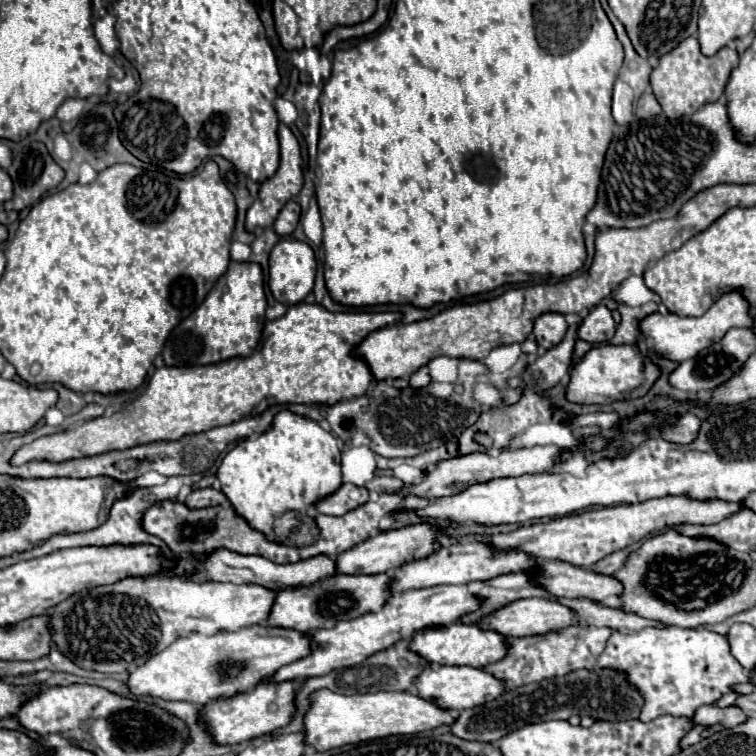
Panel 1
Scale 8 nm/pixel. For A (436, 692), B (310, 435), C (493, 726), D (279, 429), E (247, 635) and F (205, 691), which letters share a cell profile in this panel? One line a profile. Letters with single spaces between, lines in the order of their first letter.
A
B D
C
E F

